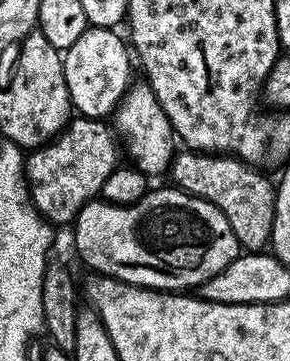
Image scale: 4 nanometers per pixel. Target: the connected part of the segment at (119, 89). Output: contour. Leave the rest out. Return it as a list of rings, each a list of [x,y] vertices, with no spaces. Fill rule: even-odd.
[[[89,25],[88,30],[82,32],[82,36],[78,36],[78,40],[74,40],[68,50],[63,51],[64,79],[77,115],[97,120],[107,119],[133,81],[134,62],[129,47],[125,39],[120,39],[116,33],[115,29],[107,26]]]

